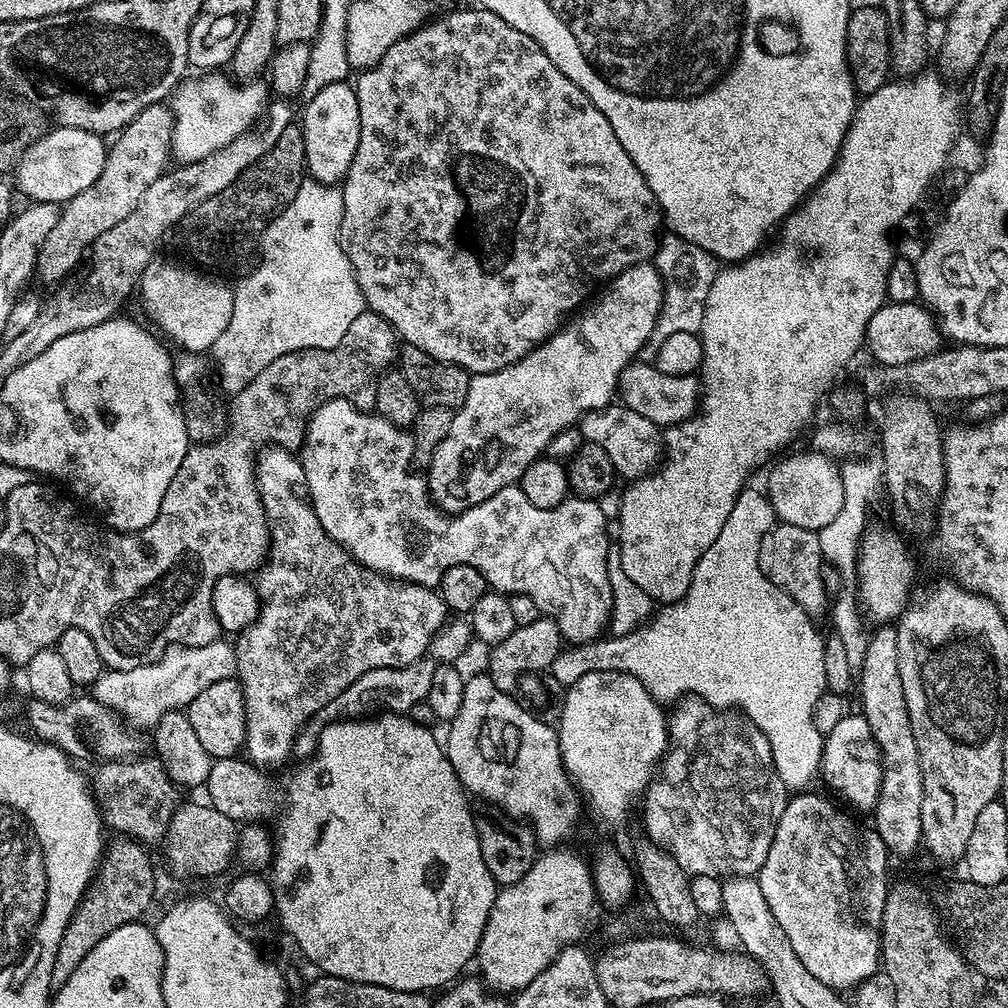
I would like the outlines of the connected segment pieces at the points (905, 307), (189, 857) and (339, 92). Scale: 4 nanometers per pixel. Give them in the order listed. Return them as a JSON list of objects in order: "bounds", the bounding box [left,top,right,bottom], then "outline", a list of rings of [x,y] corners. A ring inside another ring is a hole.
[{"bounds":[863,302,942,368],"outline":[[[885,302],[870,318],[863,333],[863,343],[868,344],[868,352],[877,365],[893,368],[941,351],[940,336],[942,328],[937,317],[923,303]]]},{"bounds":[162,803,238,876],"outline":[[[181,803],[176,809],[174,818],[170,818],[168,833],[162,841],[164,860],[176,876],[220,876],[236,856],[238,839],[237,821],[226,818],[211,803]]]},{"bounds":[302,83,360,186],"outline":[[[351,83],[331,84],[307,101],[302,119],[304,134],[304,162],[311,179],[329,186],[336,186],[348,174],[348,167],[358,150],[360,115],[355,87]]]}]

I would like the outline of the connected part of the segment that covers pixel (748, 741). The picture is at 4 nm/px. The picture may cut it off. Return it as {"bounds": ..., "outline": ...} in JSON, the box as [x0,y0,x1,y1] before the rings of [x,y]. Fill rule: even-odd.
{"bounds":[643,696,786,877],"outline":[[[695,696],[683,697],[673,708],[668,716],[668,750],[658,768],[658,783],[649,787],[643,801],[647,839],[667,850],[689,877],[755,877],[766,862],[766,854],[770,854],[770,842],[774,842],[774,830],[786,803],[785,793],[772,789],[769,765],[760,761],[762,737],[739,715],[712,708]]]}

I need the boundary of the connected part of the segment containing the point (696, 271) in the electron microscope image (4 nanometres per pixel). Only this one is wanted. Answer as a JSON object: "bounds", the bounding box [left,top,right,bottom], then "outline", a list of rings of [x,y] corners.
{"bounds":[637,233,720,363],"outline":[[[667,233],[659,243],[654,263],[663,278],[663,304],[651,331],[651,336],[640,348],[637,359],[641,363],[655,363],[658,350],[673,334],[699,333],[705,314],[705,302],[720,264],[716,257],[700,247],[686,243],[680,236]]]}

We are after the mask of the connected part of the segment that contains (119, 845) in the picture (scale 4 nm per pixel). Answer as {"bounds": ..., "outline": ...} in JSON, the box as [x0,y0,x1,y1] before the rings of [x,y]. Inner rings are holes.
{"bounds":[52,838,156,989],"outline":[[[116,838],[107,845],[106,859],[99,869],[98,875],[89,891],[84,893],[71,924],[58,948],[52,971],[53,989],[66,986],[69,978],[78,970],[82,958],[106,938],[106,934],[114,934],[118,926],[135,924],[145,919],[148,907],[156,896],[156,872],[152,869],[152,860],[148,857],[149,849],[139,840]]]}

